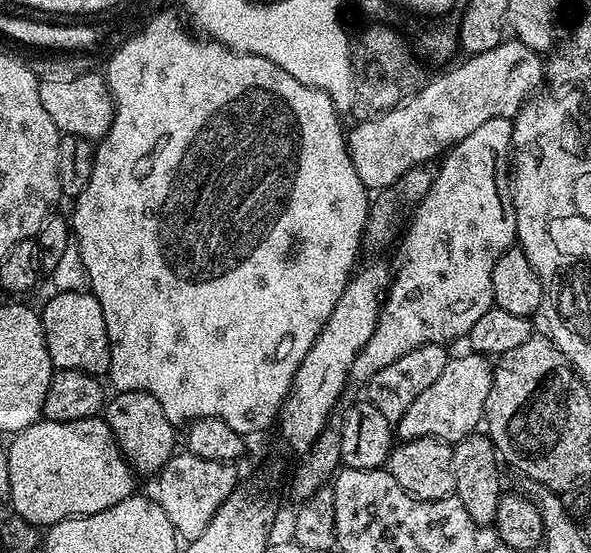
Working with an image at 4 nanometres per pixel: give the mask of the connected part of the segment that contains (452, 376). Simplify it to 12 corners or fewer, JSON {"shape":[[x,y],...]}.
{"shape":[[467,353],[394,425],[455,445],[481,426],[493,364]]}

